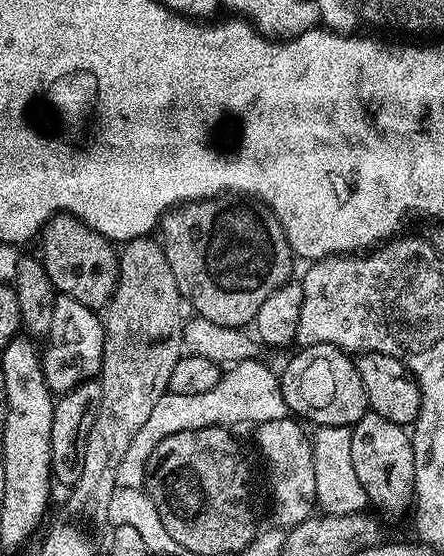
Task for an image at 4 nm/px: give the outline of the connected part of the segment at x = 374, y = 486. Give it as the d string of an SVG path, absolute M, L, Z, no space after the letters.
M367 413L352 426L351 458L359 484L366 490L369 503L378 507L378 512L397 515L408 507L410 510L414 502L415 457L410 432L402 424Z

